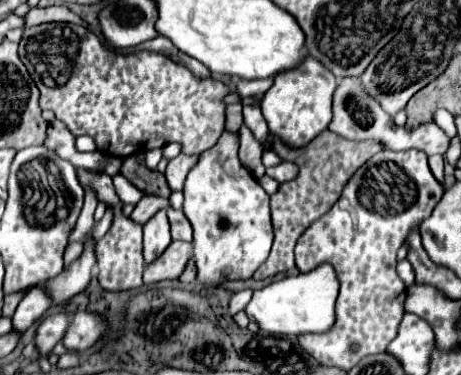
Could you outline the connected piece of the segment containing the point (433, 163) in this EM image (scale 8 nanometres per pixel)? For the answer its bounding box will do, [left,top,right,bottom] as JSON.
[429,155,445,185]

